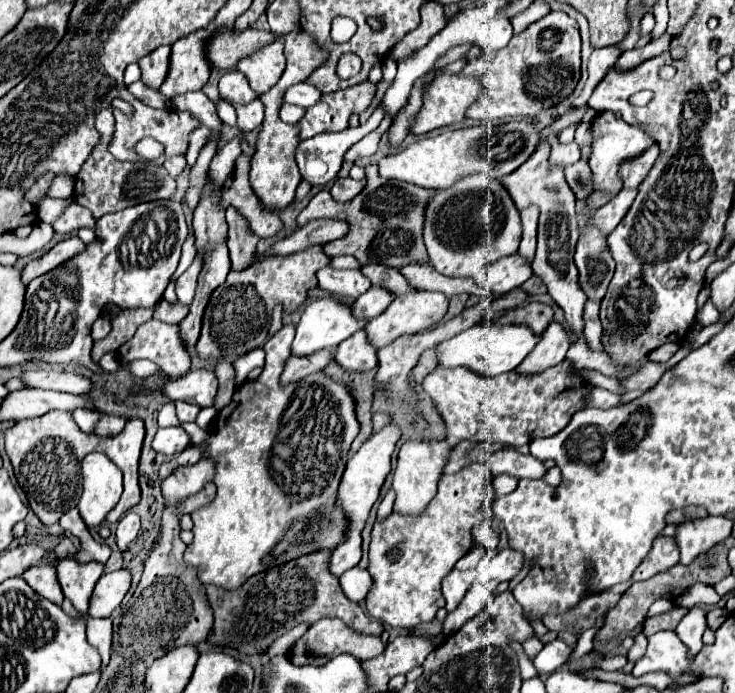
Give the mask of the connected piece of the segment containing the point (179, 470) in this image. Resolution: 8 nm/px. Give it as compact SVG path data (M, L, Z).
M202 457L194 465L176 467L166 481L162 481L162 497L166 499L166 507L178 507L186 497L202 491L206 483L214 481L214 469L216 463L212 457Z

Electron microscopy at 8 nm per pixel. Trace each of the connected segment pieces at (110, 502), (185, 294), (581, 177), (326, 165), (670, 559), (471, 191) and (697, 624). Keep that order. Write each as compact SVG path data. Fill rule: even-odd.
M88 453L82 461L83 491L78 509L86 527L100 525L122 495L122 471L106 455Z
M196 257L194 263L186 269L186 273L182 273L180 279L176 281L178 303L190 305L190 301L192 301L192 297L194 297L194 289L196 289L196 279L198 279L198 273L200 273L200 265L202 265L202 261Z
M578 161L570 165L566 171L566 181L570 189L576 193L578 199L586 199L594 189L592 189L592 173L586 161Z
M374 111L372 117L364 123L364 125L358 125L358 127L348 127L344 131L338 131L338 133L320 133L320 135L314 135L310 139L304 139L300 141L298 149L296 149L296 163L298 163L298 169L300 169L300 175L302 179L310 183L310 185L325 185L330 181L336 179L340 167L342 167L342 157L344 153L350 149L350 145L354 145L356 141L360 141L364 135L368 135L370 131L374 131L382 121L382 111Z
M658 537L652 545L650 557L646 557L646 561L642 561L642 565L634 571L634 579L642 581L642 579L650 579L660 571L666 571L674 565L680 563L680 551L678 551L678 543L674 537Z
M470 175L460 183L438 191L430 209L426 209L424 241L432 267L450 277L472 277L486 265L514 255L522 237L520 213L498 179L488 175ZM456 225L456 229L452 229ZM462 225L462 231L458 231Z
M692 607L676 627L678 637L690 647L690 653L696 653L702 647L702 633L706 629L704 611L700 607Z

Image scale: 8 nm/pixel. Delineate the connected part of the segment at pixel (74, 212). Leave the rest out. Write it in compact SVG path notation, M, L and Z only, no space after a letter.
M70 203L68 209L62 213L62 217L58 221L54 221L52 227L54 227L56 233L70 233L70 231L76 231L76 229L82 229L82 227L94 229L96 219L90 213L90 209L78 205L78 203Z

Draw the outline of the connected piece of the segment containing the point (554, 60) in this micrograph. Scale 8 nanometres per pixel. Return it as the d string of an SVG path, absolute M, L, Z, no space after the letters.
M564 11L548 13L532 23L524 33L514 35L510 45L504 49L468 61L462 71L476 73L480 77L482 95L466 115L482 121L498 117L536 117L540 111L558 105L574 91L580 81L580 53L582 41L576 19Z

